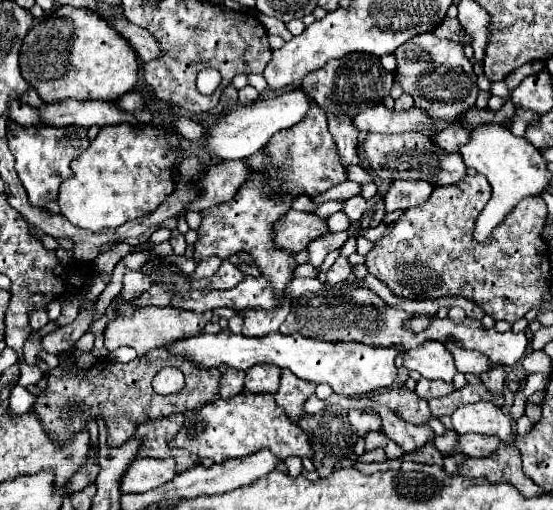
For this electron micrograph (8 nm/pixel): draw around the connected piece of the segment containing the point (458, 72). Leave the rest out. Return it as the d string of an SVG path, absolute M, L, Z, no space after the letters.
M419 34L407 44L401 44L395 50L397 68L395 80L399 80L405 94L413 96L415 106L423 108L431 120L443 120L451 124L463 108L471 108L477 98L477 74L473 72L471 62L463 54L463 46L453 40L441 40L433 34Z

